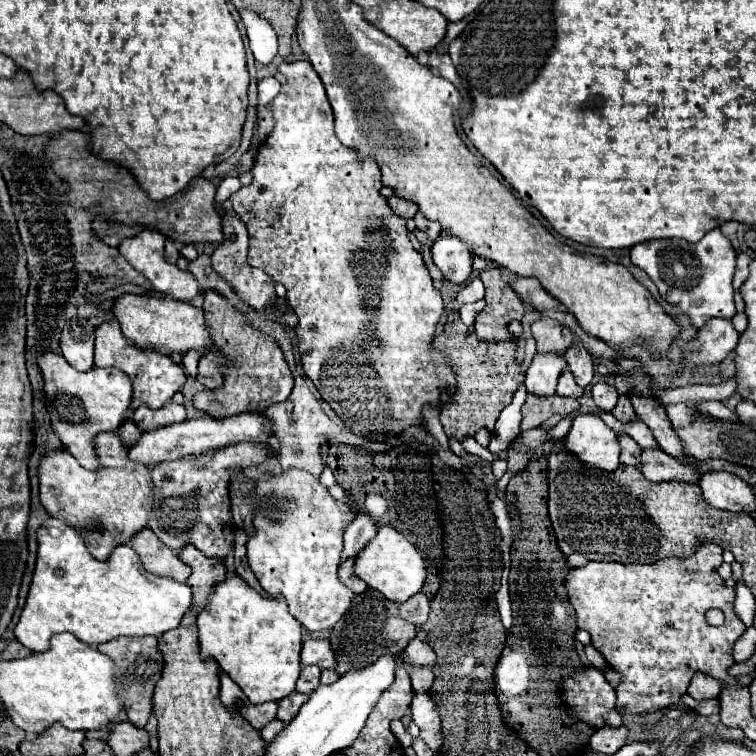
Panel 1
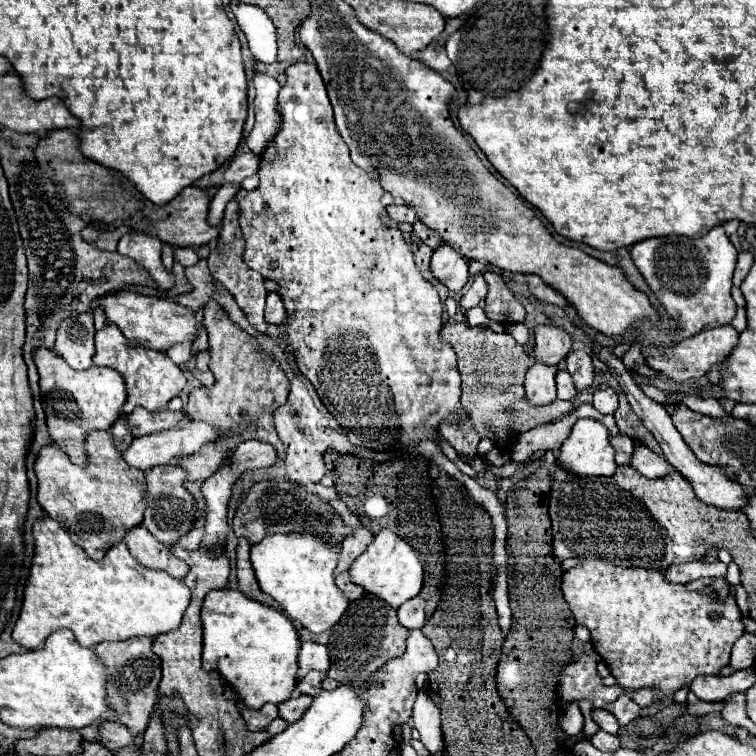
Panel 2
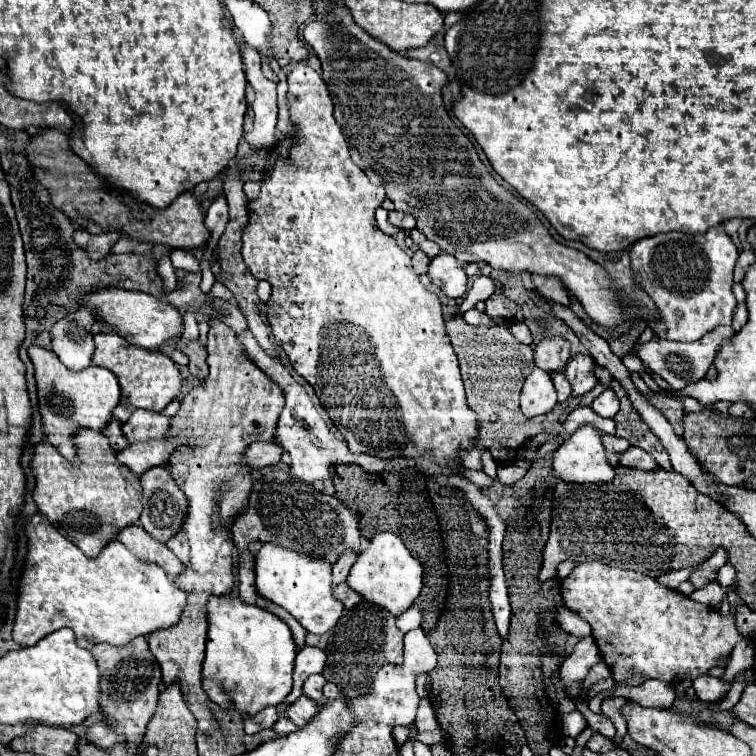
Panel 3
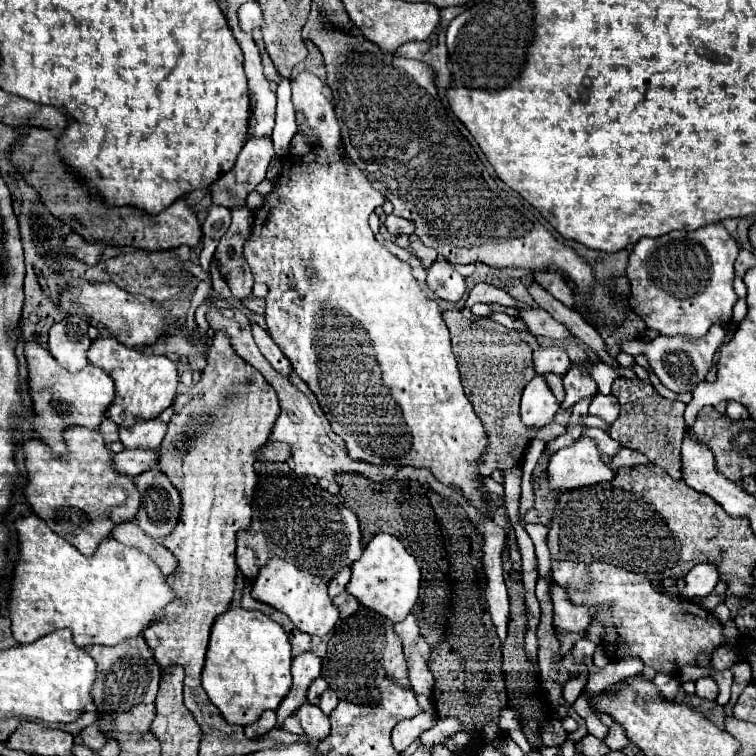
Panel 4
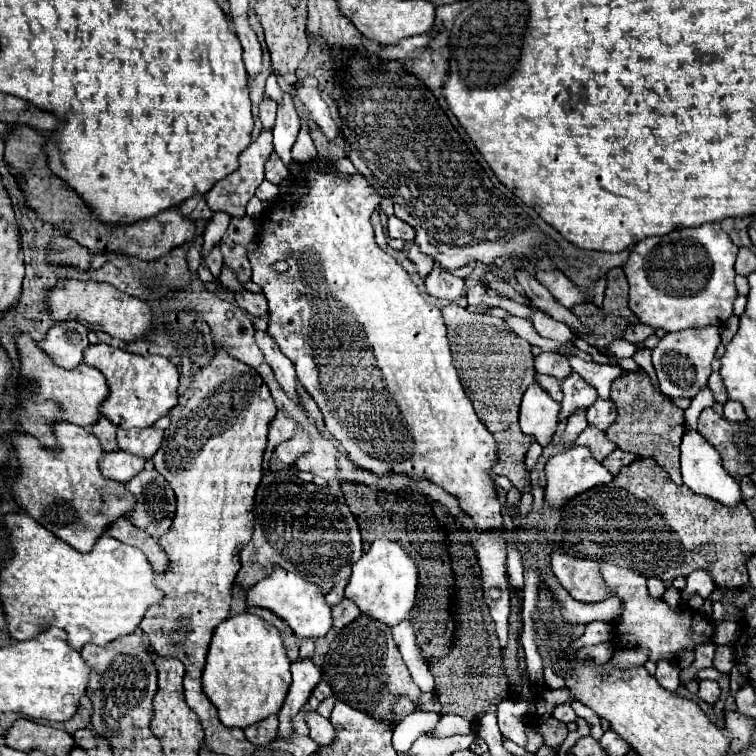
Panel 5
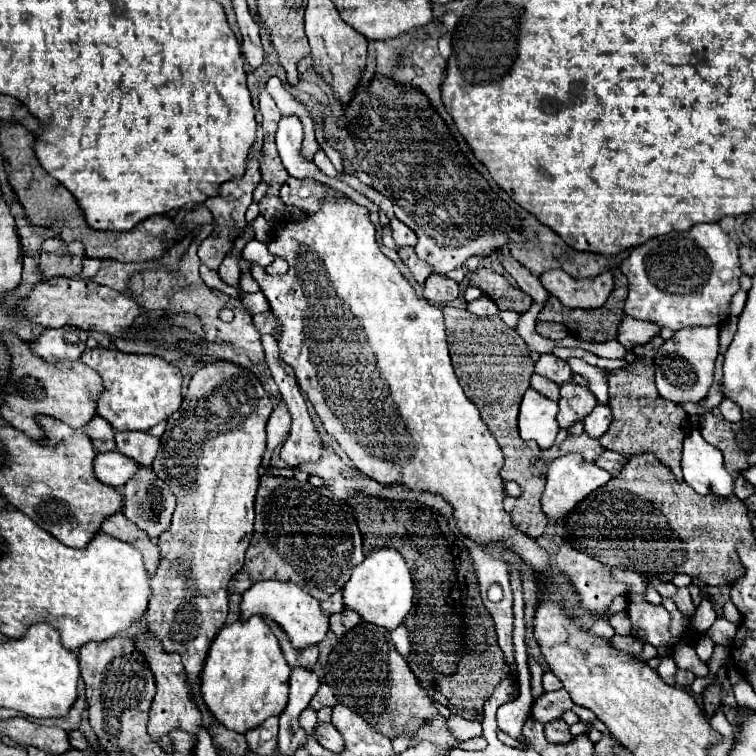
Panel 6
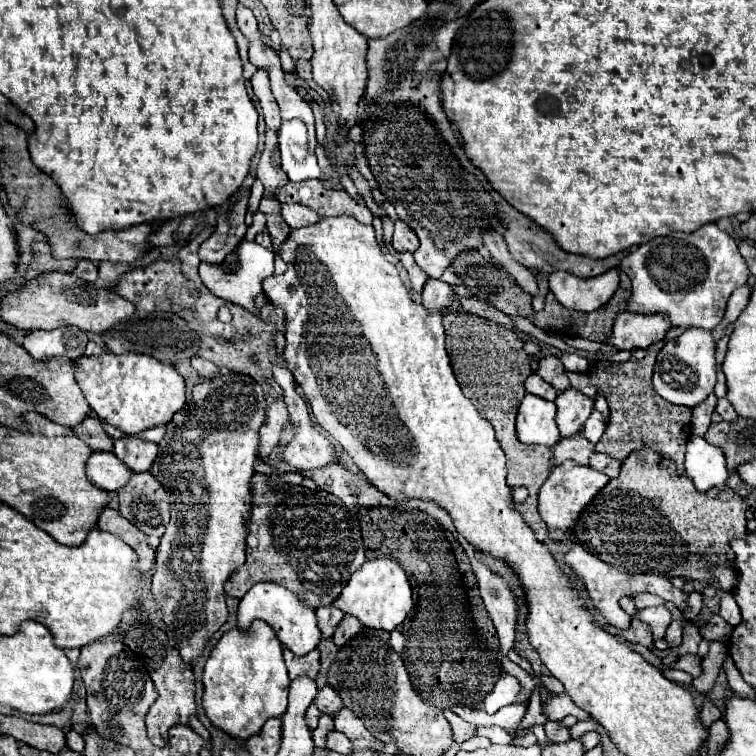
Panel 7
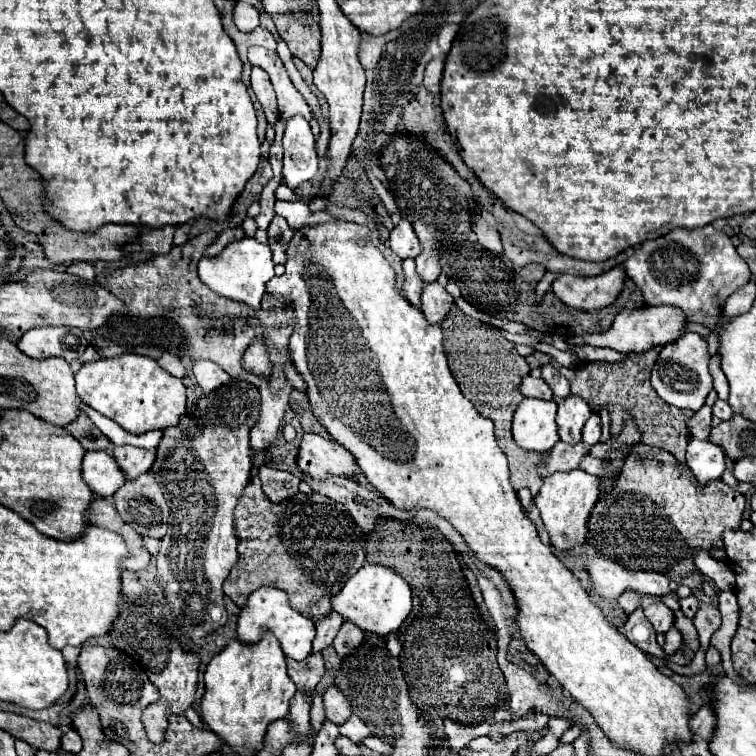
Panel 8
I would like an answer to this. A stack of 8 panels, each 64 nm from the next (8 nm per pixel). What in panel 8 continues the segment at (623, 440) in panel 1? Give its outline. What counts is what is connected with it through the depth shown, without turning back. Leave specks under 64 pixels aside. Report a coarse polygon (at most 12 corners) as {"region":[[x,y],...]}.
{"region":[[558,442],[538,468],[540,476],[574,470],[588,446]]}

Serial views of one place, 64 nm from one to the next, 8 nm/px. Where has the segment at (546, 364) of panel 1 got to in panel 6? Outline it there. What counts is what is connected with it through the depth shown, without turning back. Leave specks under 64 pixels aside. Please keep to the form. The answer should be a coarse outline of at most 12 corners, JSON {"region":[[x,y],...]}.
{"region":[[526,390],[518,428],[522,440],[550,448],[558,404]]}

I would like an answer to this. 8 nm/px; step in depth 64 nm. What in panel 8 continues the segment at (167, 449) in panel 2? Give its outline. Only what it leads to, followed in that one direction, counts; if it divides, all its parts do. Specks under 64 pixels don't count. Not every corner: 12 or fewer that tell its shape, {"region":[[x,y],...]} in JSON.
{"region":[[86,452],[82,476],[96,496],[110,498],[124,472],[108,452]]}

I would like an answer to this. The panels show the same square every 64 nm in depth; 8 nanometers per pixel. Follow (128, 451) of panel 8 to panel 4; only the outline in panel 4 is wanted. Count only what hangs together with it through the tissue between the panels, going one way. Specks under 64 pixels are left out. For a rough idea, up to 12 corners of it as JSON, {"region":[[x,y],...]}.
{"region":[[158,418],[120,428],[124,448],[156,450],[166,434]]}

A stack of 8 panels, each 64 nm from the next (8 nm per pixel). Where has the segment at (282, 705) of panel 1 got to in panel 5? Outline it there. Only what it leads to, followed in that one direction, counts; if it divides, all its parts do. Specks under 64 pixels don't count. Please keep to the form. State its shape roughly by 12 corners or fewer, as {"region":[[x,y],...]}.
{"region":[[308,712],[310,738],[320,746],[332,744],[330,720],[318,712]]}

